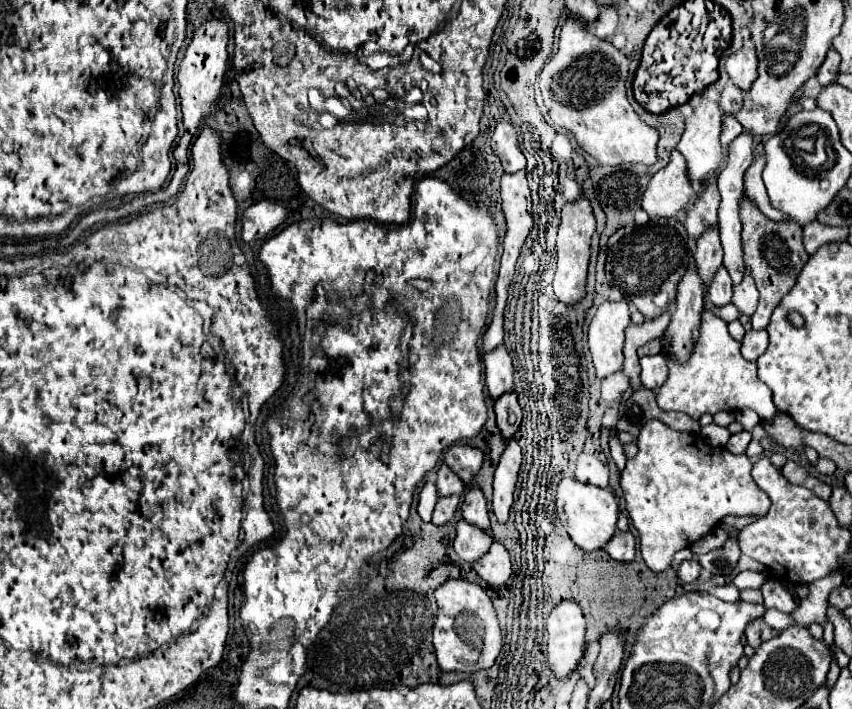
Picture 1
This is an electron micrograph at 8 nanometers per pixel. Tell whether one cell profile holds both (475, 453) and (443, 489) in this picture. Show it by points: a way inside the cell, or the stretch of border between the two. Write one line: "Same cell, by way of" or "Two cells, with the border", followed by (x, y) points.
Two cells, with the border (445, 463), (453, 472), (457, 473), (457, 476), (461, 477), (461, 480), (466, 485)

